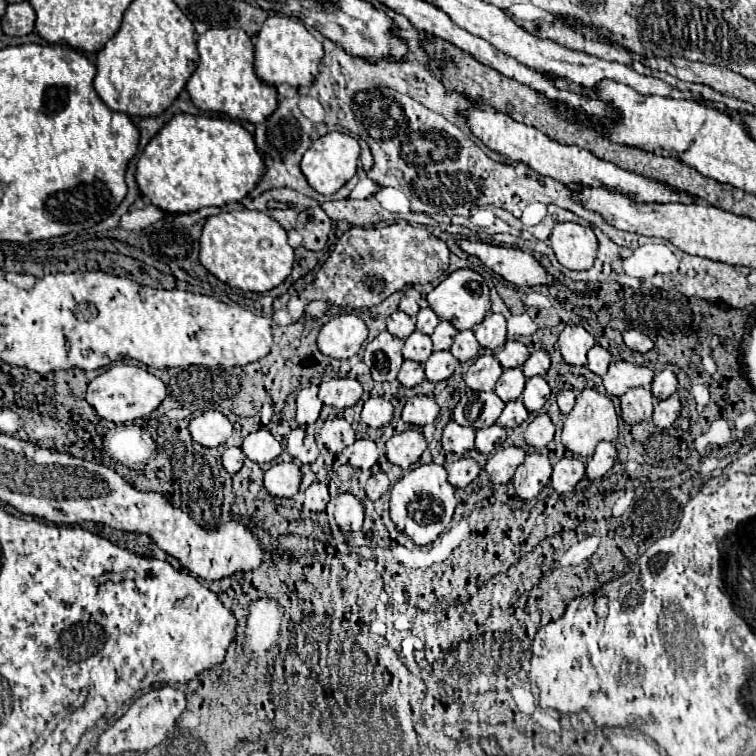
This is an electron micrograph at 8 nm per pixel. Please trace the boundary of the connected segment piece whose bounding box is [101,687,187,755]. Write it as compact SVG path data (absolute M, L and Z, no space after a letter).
M159 687L159 689L153 689L151 693L141 695L129 707L129 711L103 733L101 751L115 755L123 751L149 751L157 747L167 737L167 733L175 727L177 719L185 711L185 705L187 705L185 693L177 687Z

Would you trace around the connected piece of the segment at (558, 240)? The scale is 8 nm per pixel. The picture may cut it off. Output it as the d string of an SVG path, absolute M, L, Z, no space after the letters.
M557 223L549 237L549 245L563 267L583 271L593 267L599 241L591 227L579 223Z

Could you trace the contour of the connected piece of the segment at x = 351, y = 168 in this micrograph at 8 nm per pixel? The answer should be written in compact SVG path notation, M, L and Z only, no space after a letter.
M327 133L327 135L319 137L317 141L313 141L313 145L305 151L305 155L301 159L301 171L317 193L333 195L357 173L359 155L361 155L361 147L359 147L357 139L353 139L351 135L345 135L345 133Z

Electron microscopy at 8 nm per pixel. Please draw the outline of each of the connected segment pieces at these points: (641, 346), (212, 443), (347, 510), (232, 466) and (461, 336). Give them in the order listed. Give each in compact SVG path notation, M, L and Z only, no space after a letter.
M627 329L627 331L623 331L623 341L625 341L625 345L627 345L629 349L639 351L639 353L645 353L645 351L651 351L651 349L653 349L653 341L651 341L645 333L641 333L641 331L637 331L637 329Z
M207 411L191 419L189 431L191 431L193 441L201 443L203 447L219 447L233 433L233 425L223 413Z
M339 493L335 497L335 521L341 531L357 531L363 525L363 503L353 493Z
M227 447L223 457L223 467L229 471L229 473L237 473L241 467L243 467L243 461L245 461L245 453L241 447Z
M467 329L467 331L459 331L459 333L457 333L455 343L453 343L453 347L451 347L451 353L455 355L457 361L465 363L465 361L477 357L479 349L481 349L481 345L477 343L475 333L473 333L471 329Z

